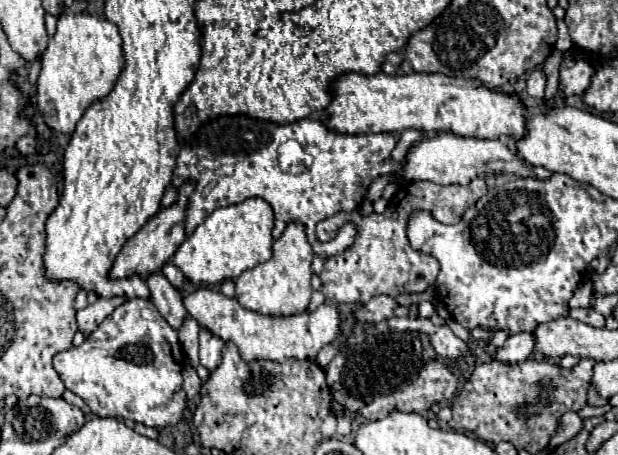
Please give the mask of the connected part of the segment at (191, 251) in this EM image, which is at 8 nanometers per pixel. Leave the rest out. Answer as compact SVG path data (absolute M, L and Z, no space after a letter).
M248 198L240 204L218 208L186 238L170 262L198 286L236 280L244 270L254 268L272 256L272 224L272 208L262 198Z

